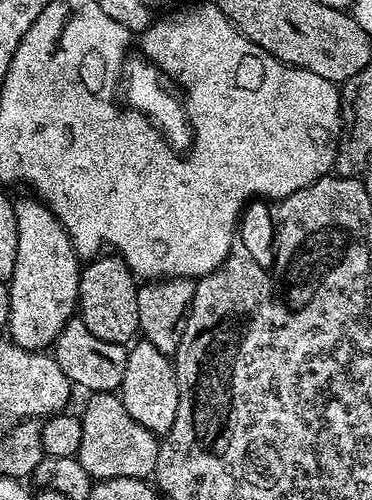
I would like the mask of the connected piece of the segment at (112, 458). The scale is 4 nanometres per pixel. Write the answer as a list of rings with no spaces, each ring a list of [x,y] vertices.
[[[116,392],[94,393],[88,398],[85,410],[79,413],[81,418],[81,438],[76,451],[77,462],[89,473],[90,478],[139,477],[149,479],[154,476],[157,467],[158,434],[147,431],[123,407]]]

